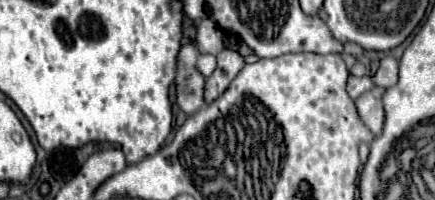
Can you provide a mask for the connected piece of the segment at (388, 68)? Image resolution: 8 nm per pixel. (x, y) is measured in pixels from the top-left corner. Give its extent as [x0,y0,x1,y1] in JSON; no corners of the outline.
[373,56,399,88]

